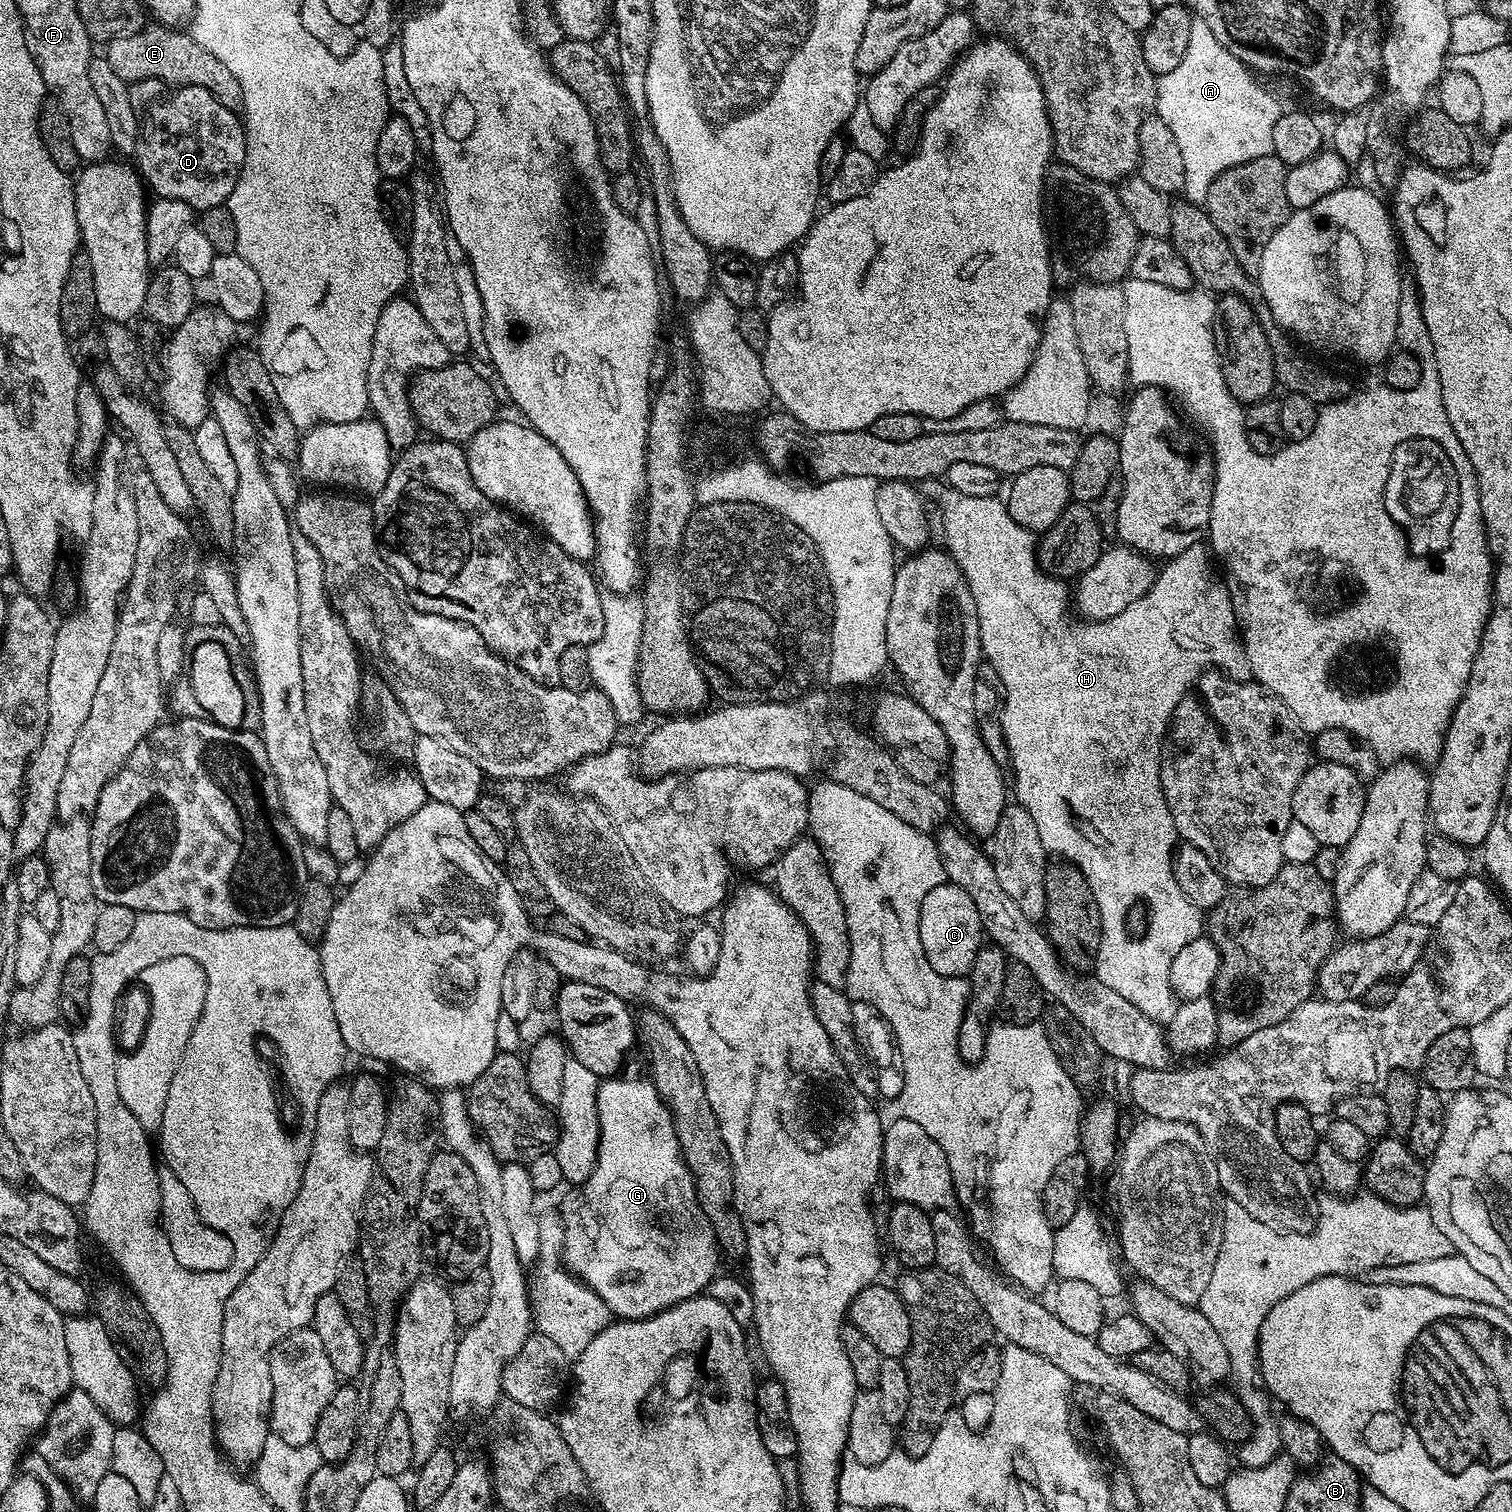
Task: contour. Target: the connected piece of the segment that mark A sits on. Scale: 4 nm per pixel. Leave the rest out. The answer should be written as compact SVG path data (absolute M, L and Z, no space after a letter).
M1196 18L1190 26L1190 46L1186 46L1182 62L1178 62L1170 74L1157 79L1155 111L1160 120L1166 122L1170 130L1174 130L1174 138L1178 138L1178 147L1182 150L1182 166L1186 166L1183 195L1187 203L1203 206L1218 174L1254 158L1272 155L1274 122L1278 122L1282 115L1282 107L1255 78L1248 65L1230 54L1230 50L1226 50L1226 46L1214 38L1214 30L1210 30L1208 23Z

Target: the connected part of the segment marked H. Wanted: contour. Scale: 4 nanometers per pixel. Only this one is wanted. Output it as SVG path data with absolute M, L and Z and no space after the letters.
M953 490L946 491L944 496L944 536L945 540L942 541L943 547L954 558L956 565L962 570L962 574L966 578L966 582L970 586L970 594L974 594L974 606L978 610L978 626L980 627L980 651L983 659L990 665L994 666L1003 684L1004 694L1004 710L999 713L1001 730L1004 735L1005 745L1009 750L1010 768L1013 768L1013 772L1010 772L1010 776L1016 779L1016 792L1014 788L1014 800L1015 803L1021 804L1028 813L1030 818L1034 818L1034 823L1038 825L1038 835L1042 837L1042 846L1044 851L1051 854L1053 857L1059 858L1061 861L1069 864L1075 864L1080 872L1084 876L1085 882L1090 886L1090 890L1094 894L1096 899L1096 905L1100 911L1100 917L1102 918L1102 934L1100 935L1100 952L1097 954L1094 961L1094 975L1096 975L1103 984L1110 986L1110 990L1114 990L1118 994L1122 994L1122 998L1130 998L1130 1002L1134 1002L1134 1006L1138 1006L1138 1010L1142 1010L1142 1014L1146 1014L1146 1018L1155 1020L1157 1024L1164 1026L1168 1021L1174 1018L1176 1013L1176 1006L1178 1003L1178 997L1176 991L1170 986L1170 962L1174 962L1174 954L1178 954L1178 950L1182 950L1182 946L1186 946L1186 942L1194 942L1194 938L1198 938L1206 928L1206 920L1202 915L1201 909L1194 906L1194 902L1190 902L1190 898L1186 898L1186 894L1182 894L1181 888L1178 886L1178 882L1174 882L1174 870L1172 869L1172 858L1174 855L1174 849L1178 844L1178 837L1176 834L1176 827L1174 826L1174 818L1170 814L1168 809L1168 803L1164 797L1164 791L1162 790L1162 782L1160 781L1160 750L1164 746L1164 738L1168 735L1168 726L1172 723L1172 715L1174 710L1178 706L1178 702L1182 702L1182 698L1188 692L1189 688L1196 683L1197 678L1204 672L1213 668L1219 670L1233 678L1244 678L1249 675L1250 669L1248 667L1248 655L1244 649L1244 641L1242 639L1242 633L1236 623L1236 615L1234 614L1234 606L1232 605L1232 596L1228 593L1228 585L1212 569L1214 565L1214 557L1207 547L1203 543L1190 546L1182 554L1171 557L1167 561L1168 564L1165 568L1159 569L1156 581L1152 584L1151 590L1143 596L1138 602L1130 602L1126 606L1126 610L1122 610L1122 614L1117 616L1111 616L1105 620L1094 620L1091 622L1079 622L1080 624L1071 624L1068 621L1068 608L1070 612L1070 588L1068 588L1063 579L1055 576L1049 576L1038 563L1038 540L1037 537L1031 532L1030 529L1024 529L1014 522L1007 510L1007 506L1003 499L998 500L995 495L988 497L968 497L966 494L958 493Z

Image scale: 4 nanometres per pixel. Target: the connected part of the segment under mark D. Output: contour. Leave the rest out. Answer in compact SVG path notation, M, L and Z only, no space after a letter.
M133 80L128 84L128 93L130 94L130 106L134 106L134 114L139 124L139 136L136 143L136 151L134 153L134 162L137 166L141 177L146 181L147 187L156 191L158 198L172 197L175 200L186 202L193 208L193 211L203 212L211 207L218 207L227 203L236 185L236 179L240 177L240 165L244 162L244 154L246 151L246 129L242 123L241 117L237 113L232 112L226 106L222 106L222 102L218 102L218 98L214 98L214 94L210 90L206 90L202 86L186 86L185 88L173 87L170 91L169 85L162 83L161 80Z

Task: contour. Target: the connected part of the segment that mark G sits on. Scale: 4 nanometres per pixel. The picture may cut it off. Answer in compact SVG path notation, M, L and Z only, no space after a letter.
M608 1078L596 1089L596 1109L600 1115L600 1146L596 1150L596 1165L588 1179L583 1184L573 1187L564 1199L564 1267L569 1269L583 1284L588 1284L602 1302L612 1311L613 1317L625 1320L642 1320L646 1316L656 1316L659 1312L673 1308L691 1296L701 1295L710 1283L718 1275L722 1253L716 1246L714 1230L702 1214L700 1203L696 1197L696 1188L692 1185L692 1174L684 1162L684 1156L680 1152L680 1143L676 1137L676 1127L672 1121L670 1110L664 1104L664 1099L658 1094L656 1085L651 1079L644 1080L616 1080L620 1078Z

